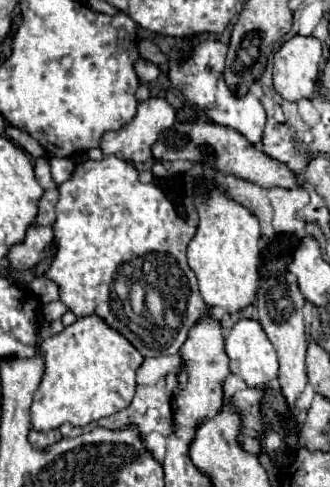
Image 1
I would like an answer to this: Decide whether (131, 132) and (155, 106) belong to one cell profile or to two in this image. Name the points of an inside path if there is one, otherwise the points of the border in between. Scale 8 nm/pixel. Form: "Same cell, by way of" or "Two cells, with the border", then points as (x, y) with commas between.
Same cell, by way of (144, 117)

